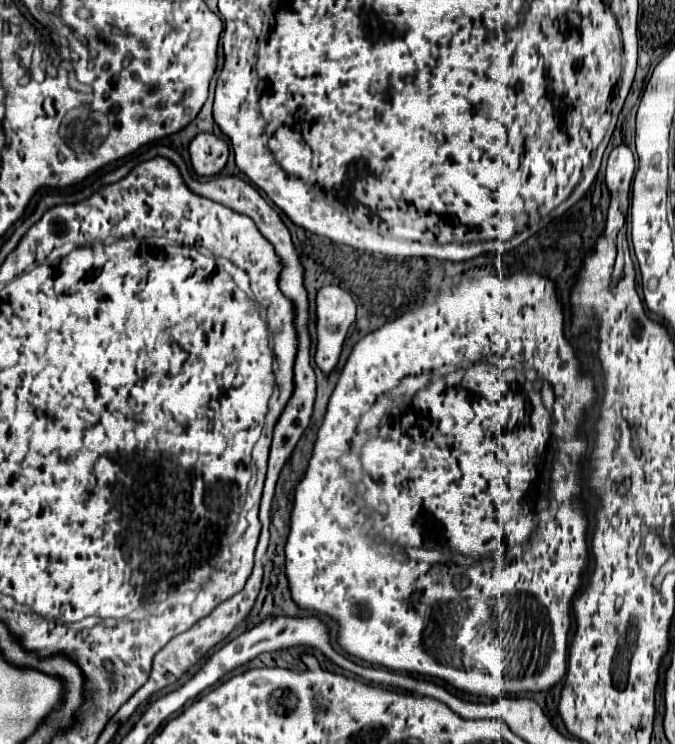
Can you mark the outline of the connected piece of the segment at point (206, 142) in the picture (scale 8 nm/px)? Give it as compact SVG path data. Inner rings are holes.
M198 133L190 147L190 163L198 177L216 177L228 159L228 145L226 141L218 139L212 133Z

